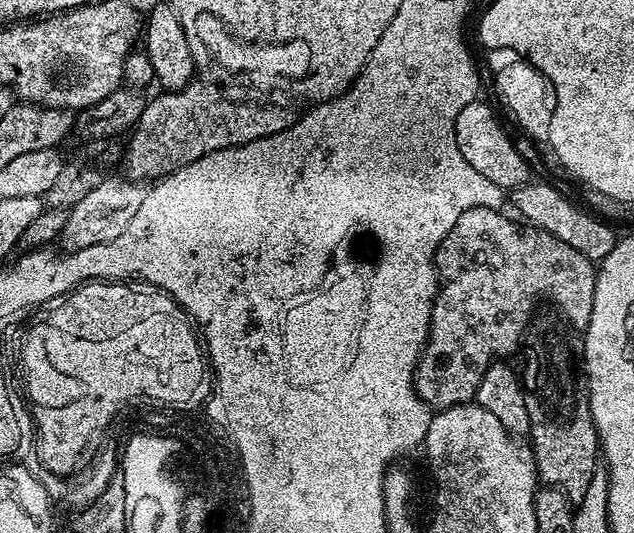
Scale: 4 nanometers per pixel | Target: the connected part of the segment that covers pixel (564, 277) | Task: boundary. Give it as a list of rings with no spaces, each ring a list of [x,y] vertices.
[[[484,206],[468,208],[468,212],[464,212],[460,216],[460,220],[456,220],[456,224],[450,229],[448,236],[444,236],[440,248],[434,254],[434,267],[438,269],[438,277],[442,283],[438,287],[438,294],[434,297],[434,307],[430,313],[430,333],[426,335],[426,347],[422,349],[418,357],[418,366],[414,370],[414,391],[421,395],[423,402],[427,406],[439,411],[447,410],[449,406],[467,405],[473,399],[470,397],[478,390],[477,405],[488,408],[488,412],[492,412],[492,416],[496,416],[496,420],[500,420],[500,424],[504,424],[504,428],[508,433],[515,436],[526,436],[530,433],[530,417],[528,416],[528,404],[524,400],[519,371],[515,367],[513,370],[506,362],[494,361],[497,358],[508,357],[514,349],[515,353],[523,345],[526,327],[532,321],[532,315],[536,310],[534,305],[537,302],[546,301],[551,302],[554,306],[559,306],[559,308],[554,308],[560,311],[561,317],[569,322],[575,330],[584,332],[588,328],[588,320],[592,316],[592,296],[596,292],[596,266],[595,263],[589,262],[580,252],[576,252],[576,248],[572,248],[572,244],[564,244],[564,240],[552,236],[548,231],[542,230],[538,226],[529,225],[525,221],[517,220],[518,222],[513,222],[512,219],[505,218],[502,213],[501,209],[493,210]]]

